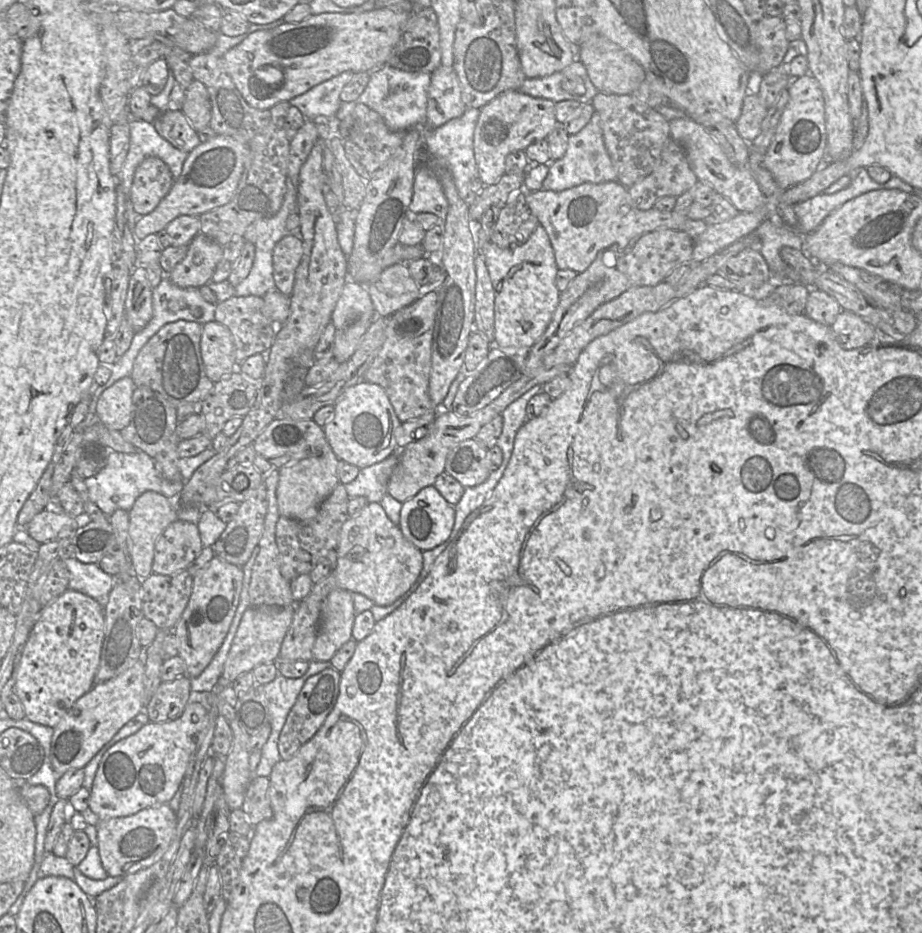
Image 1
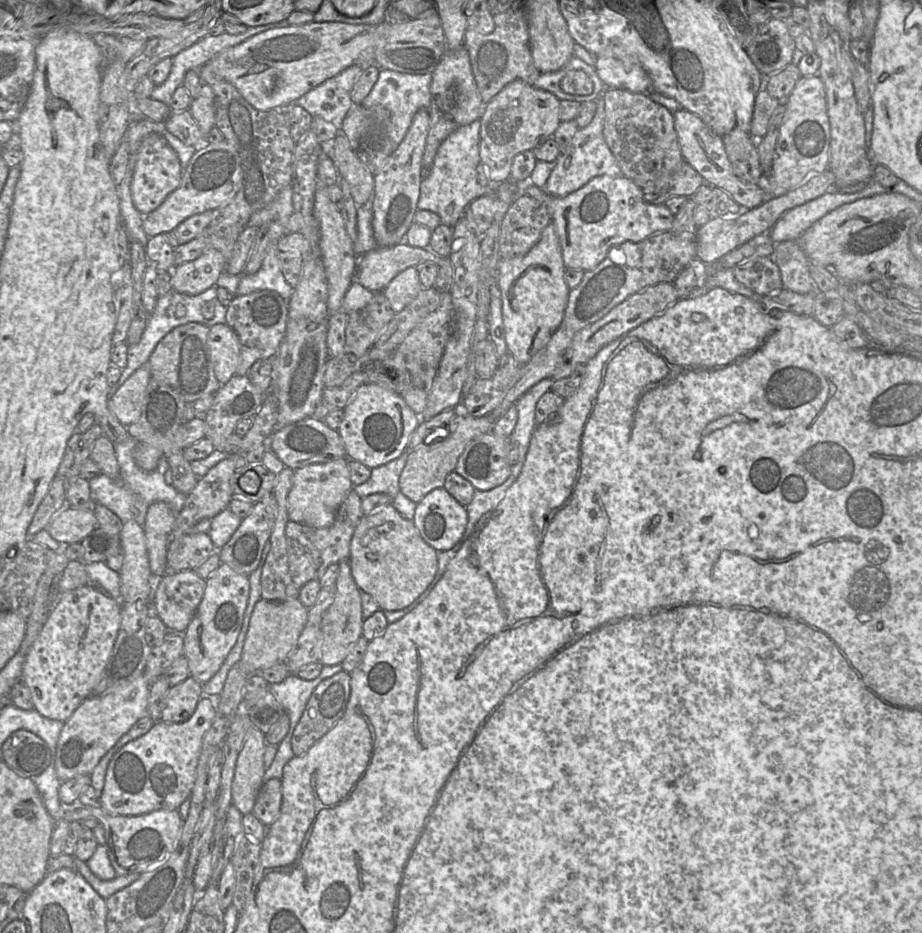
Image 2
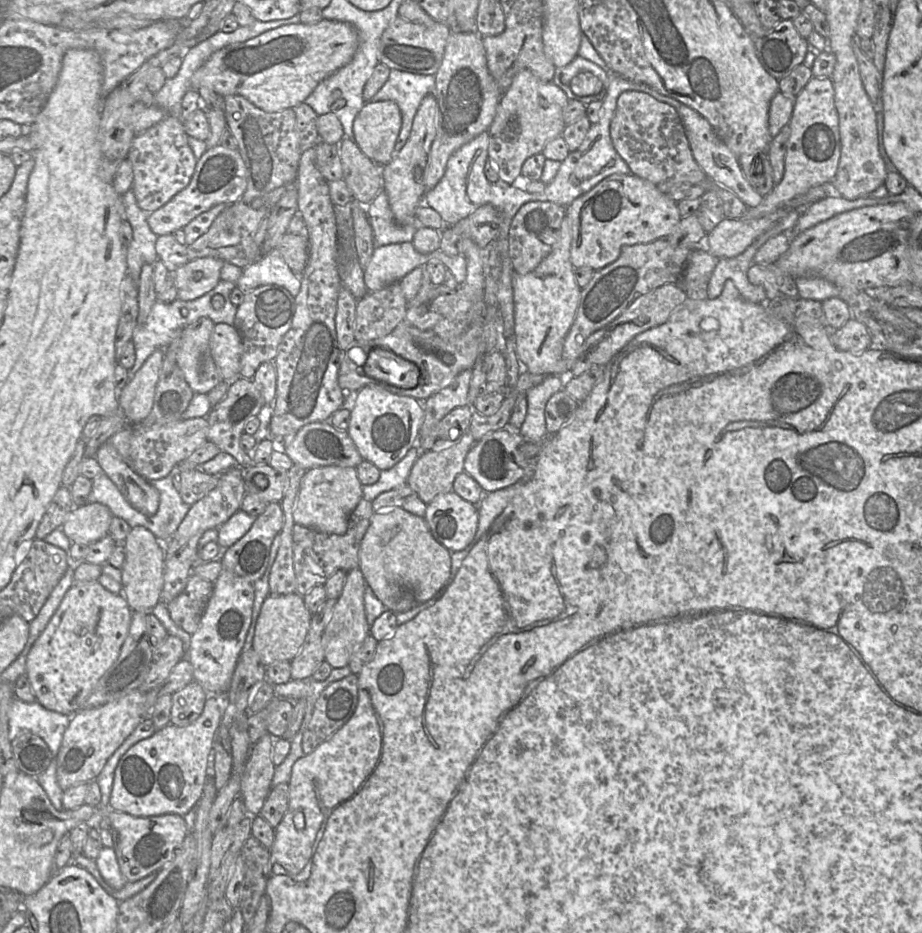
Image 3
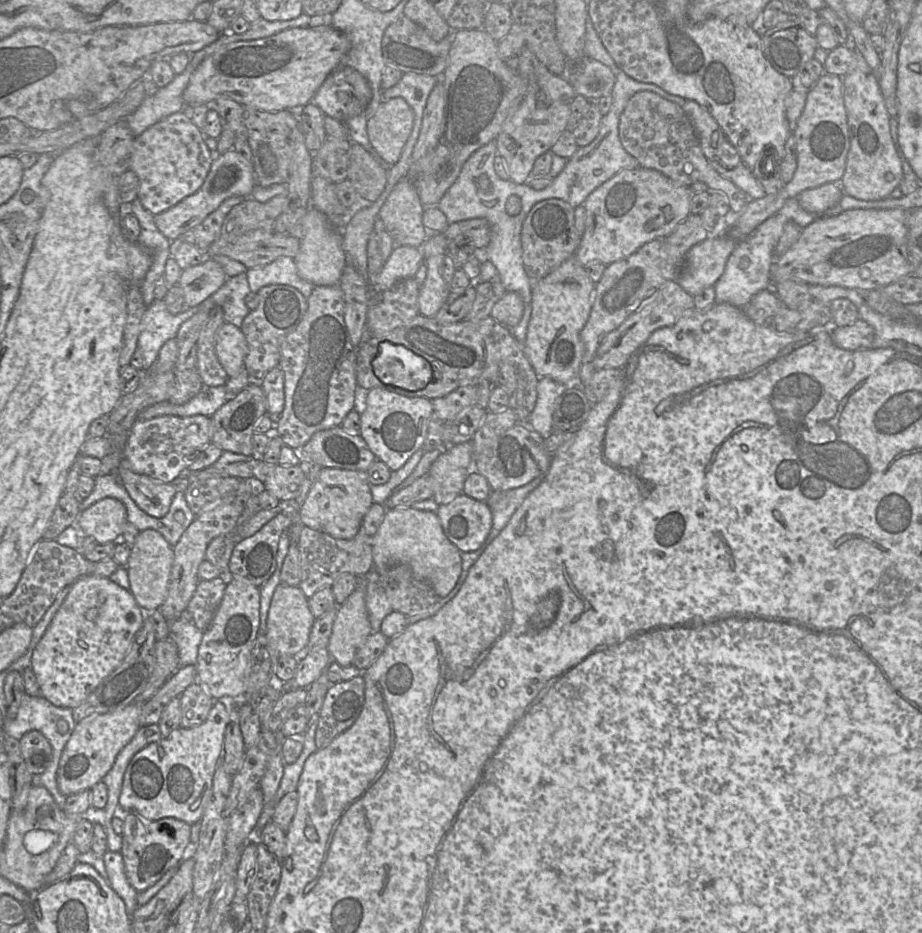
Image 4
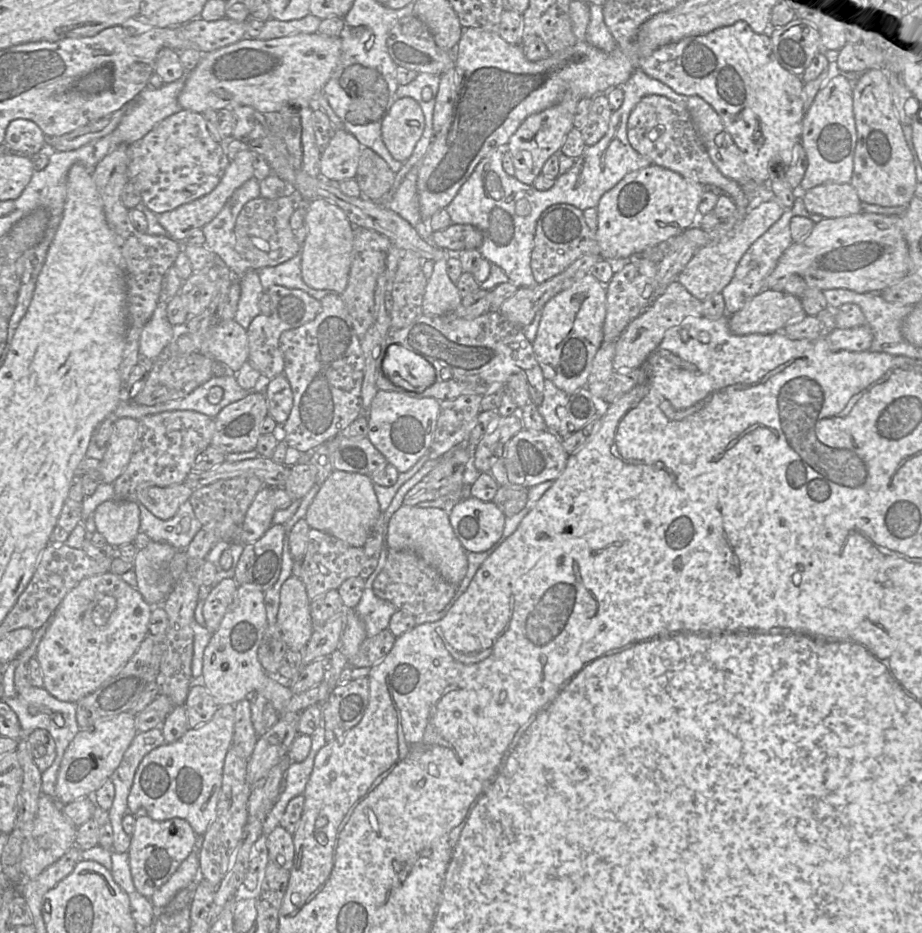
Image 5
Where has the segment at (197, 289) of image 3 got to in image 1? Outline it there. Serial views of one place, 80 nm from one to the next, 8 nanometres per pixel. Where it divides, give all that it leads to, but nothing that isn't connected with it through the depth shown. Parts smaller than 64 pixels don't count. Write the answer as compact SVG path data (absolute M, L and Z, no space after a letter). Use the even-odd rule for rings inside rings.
M202 232L187 245L187 254L169 273L171 281L181 288L200 288L211 282L223 256L223 246Z

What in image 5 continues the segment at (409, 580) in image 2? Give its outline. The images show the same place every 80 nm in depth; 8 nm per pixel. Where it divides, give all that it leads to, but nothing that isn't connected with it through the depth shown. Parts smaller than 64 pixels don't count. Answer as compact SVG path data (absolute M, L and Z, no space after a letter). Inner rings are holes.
M401 506L389 519L385 546L388 550L414 552L452 585L459 585L467 574L468 551L455 535L449 521L449 513L443 509Z

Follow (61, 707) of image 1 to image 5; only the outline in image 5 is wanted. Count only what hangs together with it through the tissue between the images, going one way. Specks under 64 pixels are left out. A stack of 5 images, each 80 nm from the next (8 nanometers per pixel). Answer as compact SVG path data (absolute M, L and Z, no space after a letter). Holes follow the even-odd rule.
M106 572L84 578L64 597L37 646L35 656L42 670L44 688L58 700L74 703L96 691L126 665L149 635L151 612L152 606L120 575Z

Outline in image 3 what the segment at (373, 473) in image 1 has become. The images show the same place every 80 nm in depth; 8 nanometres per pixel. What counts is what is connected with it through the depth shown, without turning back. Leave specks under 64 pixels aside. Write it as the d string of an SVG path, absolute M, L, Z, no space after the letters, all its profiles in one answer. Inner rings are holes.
M413 447L393 467L381 470L378 481L372 485L362 485L363 498L367 501L374 500L378 495L406 484L410 470L422 449Z

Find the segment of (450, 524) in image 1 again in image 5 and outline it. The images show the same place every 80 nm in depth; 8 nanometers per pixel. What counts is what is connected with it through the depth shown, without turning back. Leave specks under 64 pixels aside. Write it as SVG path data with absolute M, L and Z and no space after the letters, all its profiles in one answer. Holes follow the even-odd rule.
M468 497L456 502L449 521L464 549L485 552L503 542L506 515L493 501Z

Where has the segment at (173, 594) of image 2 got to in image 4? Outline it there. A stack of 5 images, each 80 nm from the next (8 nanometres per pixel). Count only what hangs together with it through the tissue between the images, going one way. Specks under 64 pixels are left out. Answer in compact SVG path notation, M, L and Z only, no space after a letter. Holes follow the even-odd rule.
M221 577L199 581L186 610L192 615L194 625L203 632L211 625L226 586Z

